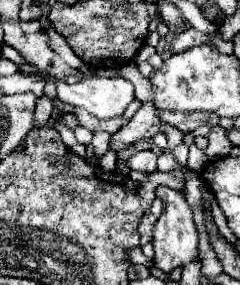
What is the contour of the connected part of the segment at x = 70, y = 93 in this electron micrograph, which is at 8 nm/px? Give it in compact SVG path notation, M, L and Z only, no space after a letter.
M90 76L76 84L56 82L56 90L60 100L82 106L100 120L122 116L126 106L134 100L134 86L120 76Z

